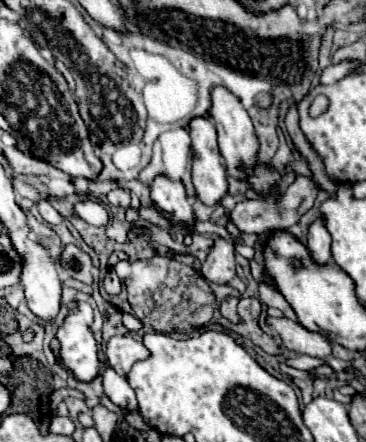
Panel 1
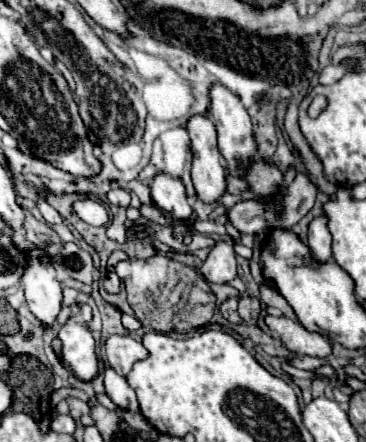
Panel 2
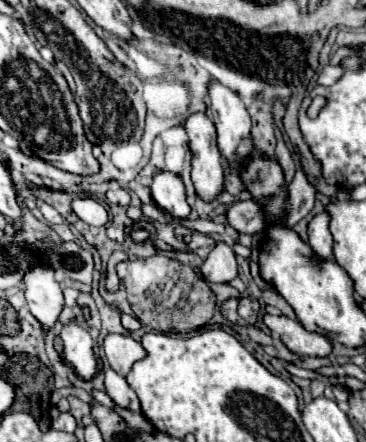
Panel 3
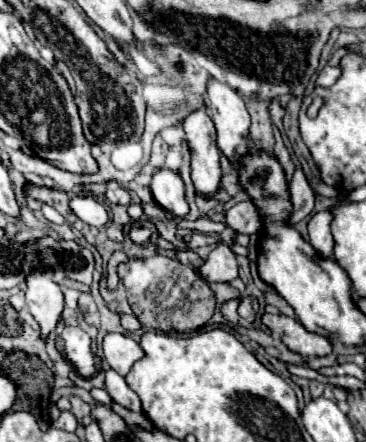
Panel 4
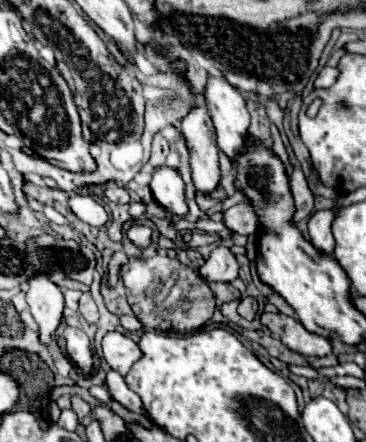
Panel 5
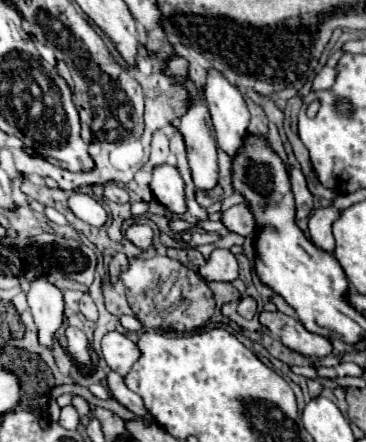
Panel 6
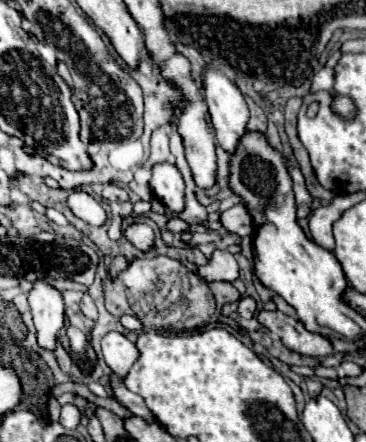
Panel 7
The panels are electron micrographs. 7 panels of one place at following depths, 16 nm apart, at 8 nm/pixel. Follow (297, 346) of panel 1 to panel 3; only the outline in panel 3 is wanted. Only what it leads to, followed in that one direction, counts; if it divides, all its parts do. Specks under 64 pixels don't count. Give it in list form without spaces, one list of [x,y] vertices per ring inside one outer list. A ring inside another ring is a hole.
[[[264,314],[262,320],[272,332],[278,332],[280,340],[288,346],[288,350],[300,356],[328,356],[332,352],[332,344],[326,336],[308,332],[298,320],[272,314]]]

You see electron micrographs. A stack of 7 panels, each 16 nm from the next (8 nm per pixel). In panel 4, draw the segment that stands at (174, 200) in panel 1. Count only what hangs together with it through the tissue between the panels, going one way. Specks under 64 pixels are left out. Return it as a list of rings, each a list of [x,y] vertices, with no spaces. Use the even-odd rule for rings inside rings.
[[[160,168],[154,172],[150,190],[154,200],[172,216],[184,218],[188,214],[188,204],[184,198],[184,182],[170,168]]]

